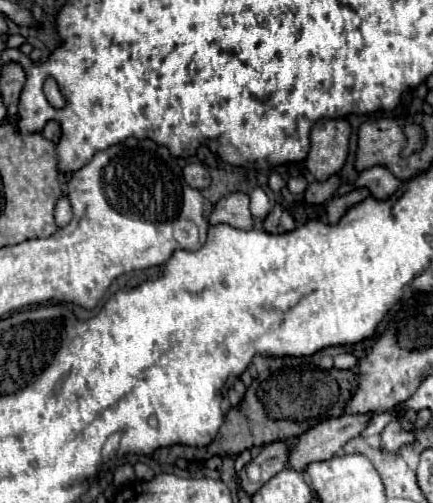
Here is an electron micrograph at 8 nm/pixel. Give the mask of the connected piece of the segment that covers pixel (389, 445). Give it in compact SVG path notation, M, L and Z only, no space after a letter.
M398 421L388 423L388 427L382 431L382 449L386 451L398 451L402 445L408 445L412 441L414 441L414 433L402 431Z

